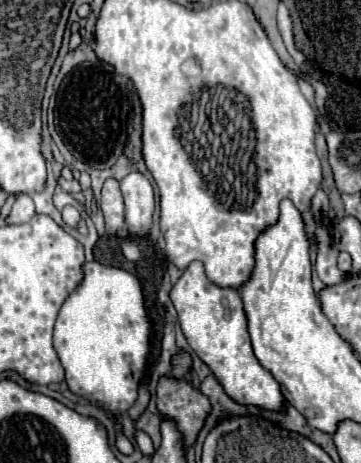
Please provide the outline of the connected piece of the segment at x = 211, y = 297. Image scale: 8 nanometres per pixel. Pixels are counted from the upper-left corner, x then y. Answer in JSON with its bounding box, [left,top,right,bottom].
[170,262,286,412]

